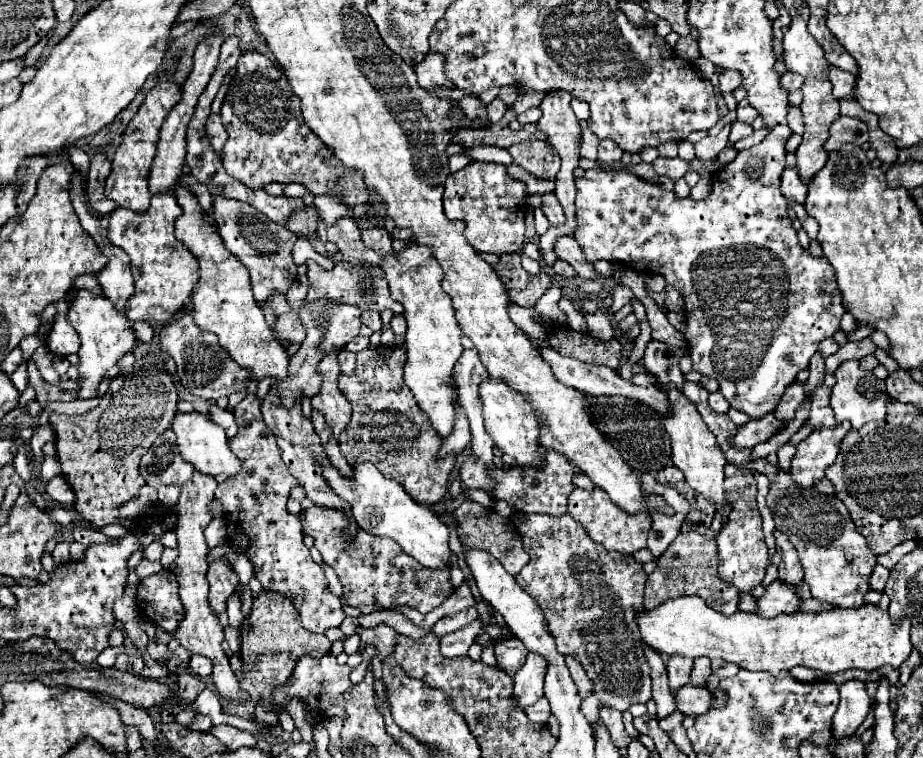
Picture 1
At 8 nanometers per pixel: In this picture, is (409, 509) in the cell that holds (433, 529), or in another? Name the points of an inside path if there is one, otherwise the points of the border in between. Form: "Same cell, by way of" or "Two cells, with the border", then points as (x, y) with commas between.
Same cell, by way of (421, 519)

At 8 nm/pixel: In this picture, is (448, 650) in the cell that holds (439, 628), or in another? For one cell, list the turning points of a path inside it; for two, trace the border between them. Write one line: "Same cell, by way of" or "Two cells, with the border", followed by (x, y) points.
Two cells, with the border (440, 638), (445, 634), (458, 631), (458, 629), (469, 625), (472, 621), (479, 618)

